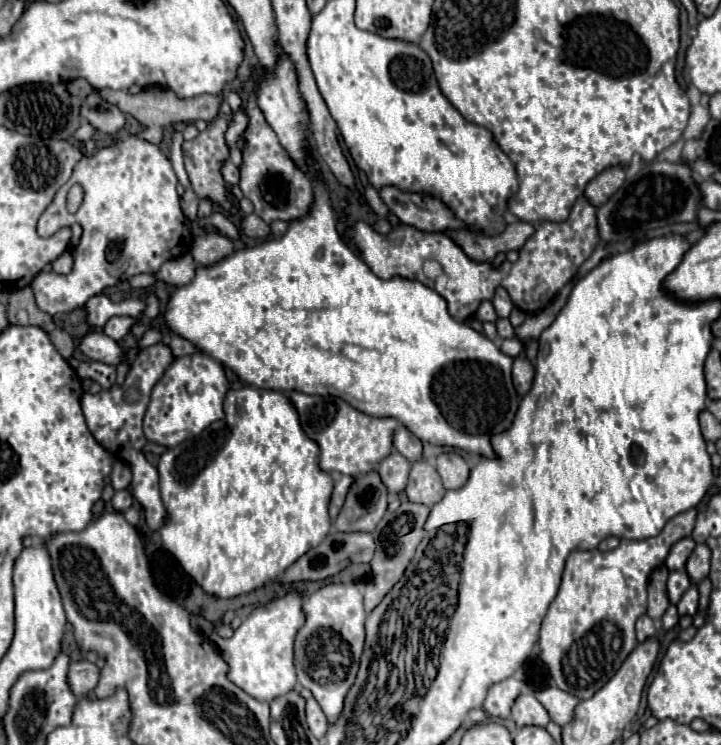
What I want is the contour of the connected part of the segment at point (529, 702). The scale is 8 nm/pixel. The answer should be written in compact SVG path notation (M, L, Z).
M519 696L511 712L517 726L547 726L549 714L535 696Z

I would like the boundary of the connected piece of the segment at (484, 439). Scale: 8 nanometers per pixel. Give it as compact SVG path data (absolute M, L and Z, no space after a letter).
M317 154L307 156L307 170L311 174L311 184L313 184L313 192L315 192L309 212L303 218L293 220L289 224L289 230L281 238L267 240L253 248L237 250L213 266L197 268L195 278L187 286L181 286L173 292L167 312L165 312L167 326L177 336L191 340L205 354L209 354L217 362L229 366L241 380L245 380L257 388L271 388L271 378L273 378L273 390L283 390L283 392L297 390L297 392L321 394L321 396L331 394L331 396L343 398L345 402L349 402L353 408L357 408L363 414L377 416L377 418L397 418L411 434L419 436L419 440L439 444L439 446L455 446L455 448L463 448L467 452L475 452L479 456L493 458L495 454L493 454L489 438L493 434L499 434L505 428L509 428L509 424L517 412L517 406L519 406L519 396L511 382L513 358L503 354L485 334L479 334L473 328L469 328L467 324L453 320L447 312L447 304L443 304L443 298L435 290L427 288L425 284L421 284L417 280L407 280L401 276L389 278L389 280L381 280L379 276L375 276L367 268L367 264L341 240L341 236L337 232L335 212L331 208L327 184L323 180L323 162Z

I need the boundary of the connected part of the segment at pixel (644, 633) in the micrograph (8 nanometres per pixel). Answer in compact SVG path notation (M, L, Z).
M643 614L637 620L637 640L645 642L647 638L653 638L653 636L655 636L655 624L653 624L653 620L647 614Z

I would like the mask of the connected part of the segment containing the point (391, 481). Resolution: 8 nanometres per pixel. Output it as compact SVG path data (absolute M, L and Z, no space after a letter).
M393 450L391 456L387 456L379 464L379 470L377 472L381 476L381 482L389 490L389 494L399 494L399 492L405 490L405 484L407 484L409 462L403 460L403 456L399 456L399 452Z

